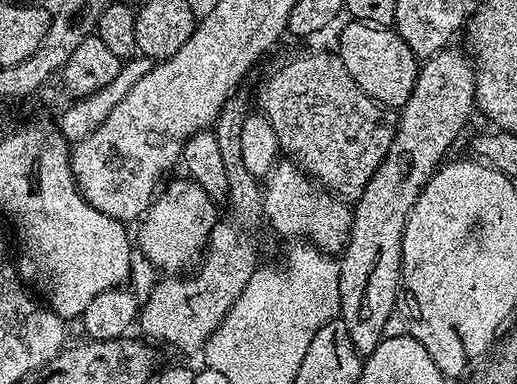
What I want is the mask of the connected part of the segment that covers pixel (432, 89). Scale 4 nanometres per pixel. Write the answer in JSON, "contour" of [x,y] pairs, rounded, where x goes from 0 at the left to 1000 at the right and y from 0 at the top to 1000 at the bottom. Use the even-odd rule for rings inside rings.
{"contour":[[[865,120],[853,125],[843,143],[814,159],[805,224],[797,224],[797,245],[789,266],[774,284],[770,344],[762,354],[758,380],[743,422],[735,427],[698,510],[691,513],[681,542],[675,620],[663,638],[662,664],[654,677],[656,820],[673,854],[681,896],[702,927],[716,924],[743,883],[760,831],[756,823],[766,781],[770,776],[772,784],[774,776],[779,604],[789,557],[812,516],[824,477],[836,466],[851,430],[865,414],[863,393],[876,380],[878,362],[899,339],[909,299],[919,299],[917,169],[899,143],[896,146],[878,128],[878,120]]]}

